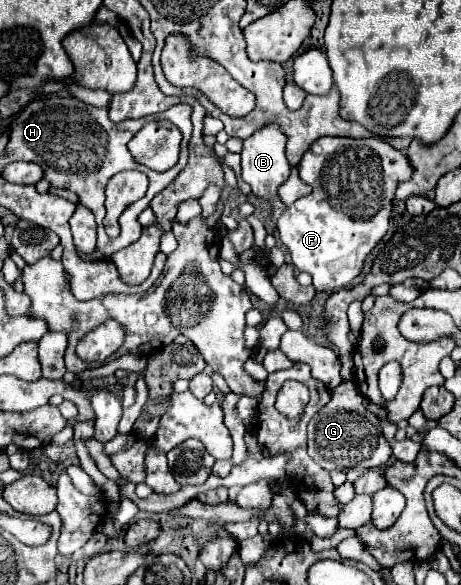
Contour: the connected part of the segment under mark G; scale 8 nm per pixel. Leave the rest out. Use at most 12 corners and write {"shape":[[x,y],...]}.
{"shape":[[342,382],[308,422],[324,470],[380,470],[392,458],[378,416]]}

